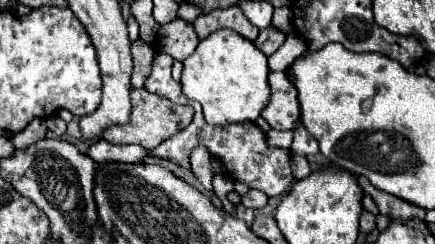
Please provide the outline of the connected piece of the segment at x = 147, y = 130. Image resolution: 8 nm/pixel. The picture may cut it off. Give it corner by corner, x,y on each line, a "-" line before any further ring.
131,89
131,121
127,125
113,125
103,129
101,137
113,145
141,145
145,149
155,149
161,141
173,133
185,129
191,123
191,107
175,105
165,97
153,95
147,89

